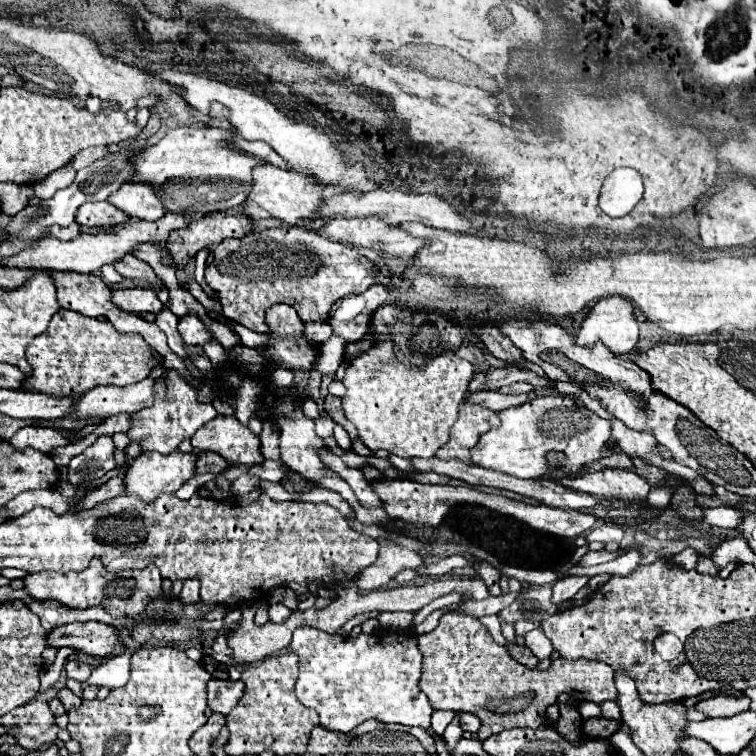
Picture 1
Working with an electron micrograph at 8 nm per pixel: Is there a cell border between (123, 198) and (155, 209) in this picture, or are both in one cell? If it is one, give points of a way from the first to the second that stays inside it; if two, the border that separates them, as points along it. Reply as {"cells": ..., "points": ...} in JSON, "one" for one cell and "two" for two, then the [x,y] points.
{"cells":"one","points":[[139,207]]}

